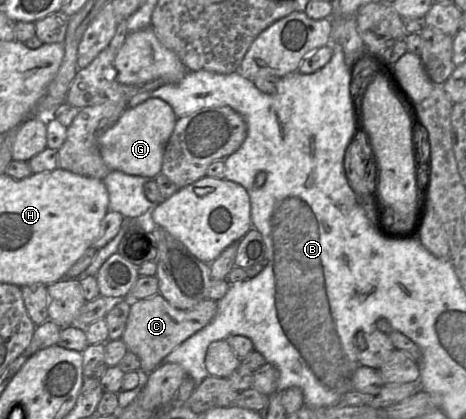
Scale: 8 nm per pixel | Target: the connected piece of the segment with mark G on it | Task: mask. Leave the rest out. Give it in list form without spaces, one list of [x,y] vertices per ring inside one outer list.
[[[149,98],[135,107],[127,107],[118,121],[98,140],[100,155],[104,163],[111,171],[154,179],[161,173],[164,150],[177,119],[172,107],[160,98]]]

